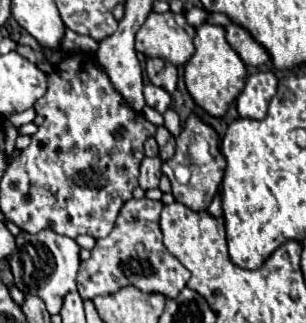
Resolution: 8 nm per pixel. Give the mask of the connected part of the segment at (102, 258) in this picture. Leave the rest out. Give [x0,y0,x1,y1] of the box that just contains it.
[77,198,187,300]

